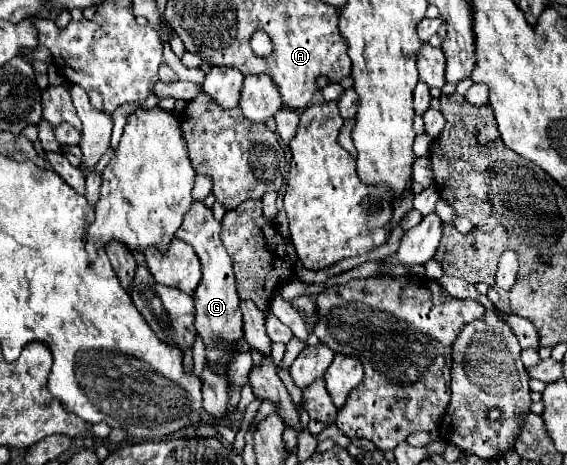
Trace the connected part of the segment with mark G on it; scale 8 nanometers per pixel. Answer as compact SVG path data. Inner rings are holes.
M192 202L192 208L184 216L184 222L180 230L176 232L178 240L188 242L196 256L202 262L202 280L194 292L194 302L196 302L196 330L204 340L206 346L206 364L216 370L220 360L224 360L228 354L226 368L232 362L232 352L242 340L242 314L240 314L240 298L236 294L236 284L234 284L234 274L232 274L232 260L220 240L220 230L222 224L214 220L212 210L206 208L202 202Z

